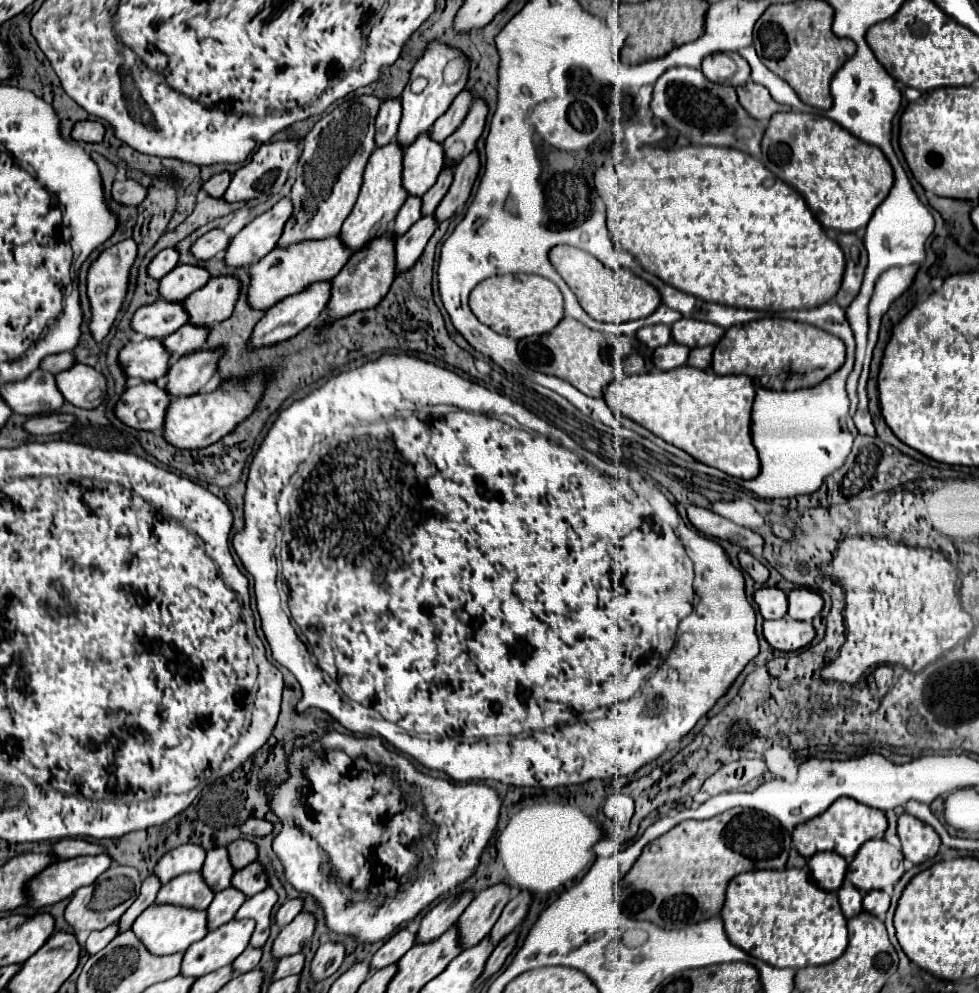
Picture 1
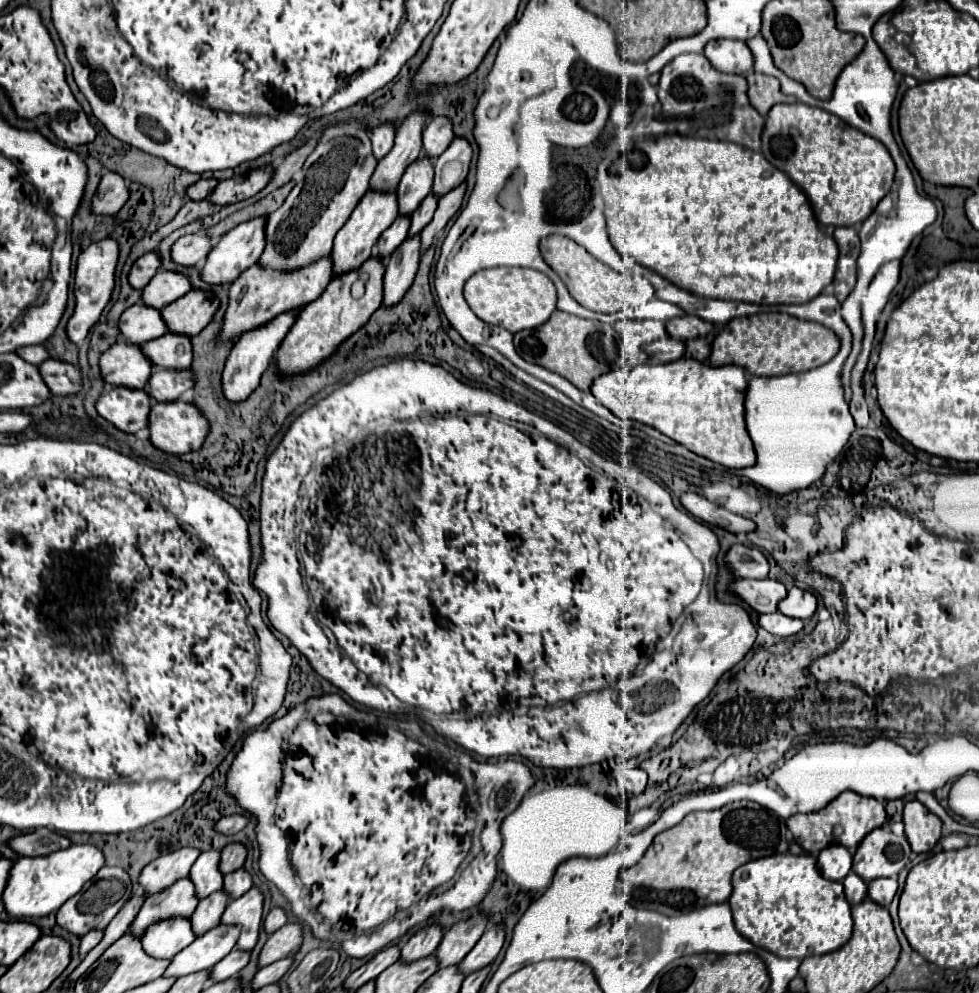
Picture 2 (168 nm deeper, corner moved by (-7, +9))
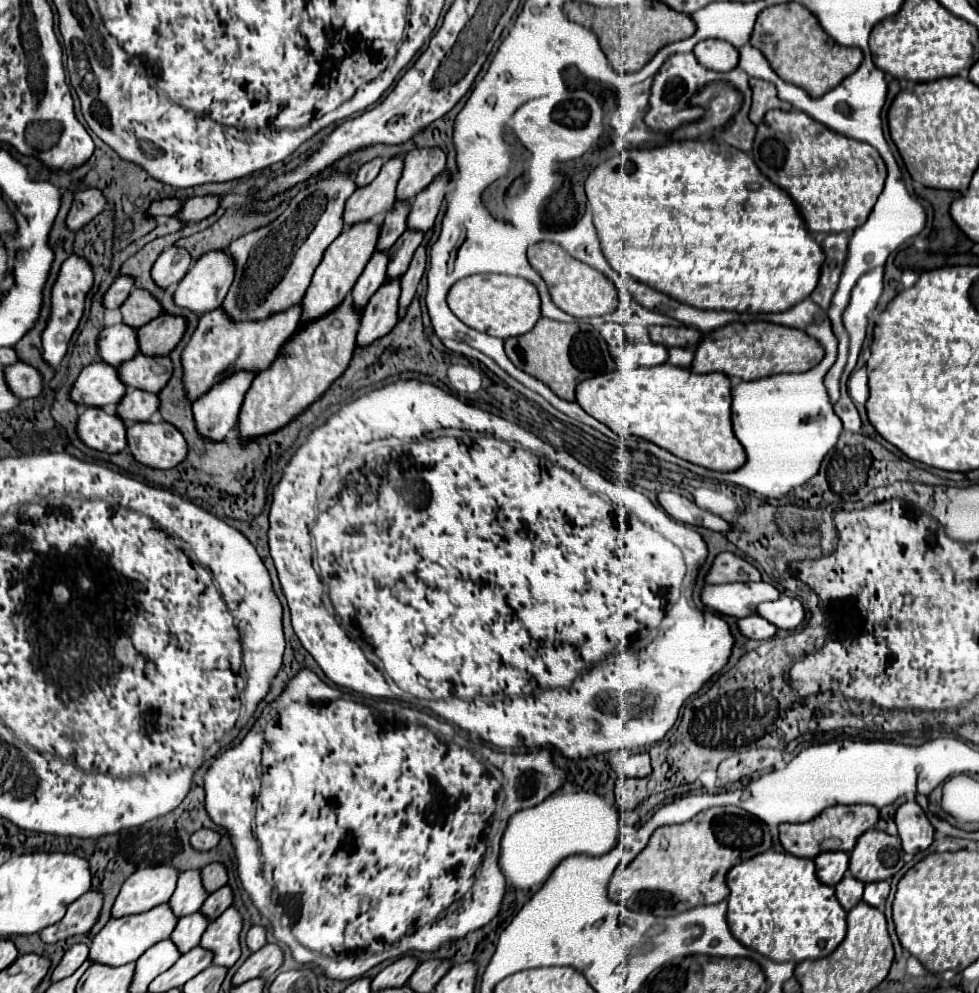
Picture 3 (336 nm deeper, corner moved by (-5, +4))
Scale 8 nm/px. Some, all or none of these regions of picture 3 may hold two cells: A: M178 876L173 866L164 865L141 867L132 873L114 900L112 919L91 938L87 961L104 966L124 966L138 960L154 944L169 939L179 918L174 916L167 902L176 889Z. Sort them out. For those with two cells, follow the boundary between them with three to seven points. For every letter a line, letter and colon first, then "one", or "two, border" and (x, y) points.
A: two, border (166, 903), (159, 903), (151, 910), (142, 913), (112, 918)

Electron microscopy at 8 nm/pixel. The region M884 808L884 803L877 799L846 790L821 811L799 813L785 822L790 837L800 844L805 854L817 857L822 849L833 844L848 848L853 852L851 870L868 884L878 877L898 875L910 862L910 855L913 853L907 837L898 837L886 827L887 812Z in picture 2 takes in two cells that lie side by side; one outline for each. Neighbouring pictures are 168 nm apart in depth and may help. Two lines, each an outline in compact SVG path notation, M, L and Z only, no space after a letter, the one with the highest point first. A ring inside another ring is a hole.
M843 791L822 809L815 813L799 813L789 817L787 823L790 837L798 842L805 854L817 857L820 851L833 844L840 844L855 852L858 844L867 837L872 830L885 826L887 812L883 802L864 797L854 791Z
M882 826L872 830L853 852L851 870L870 883L878 877L894 877L910 862L911 846L907 837L898 837Z

